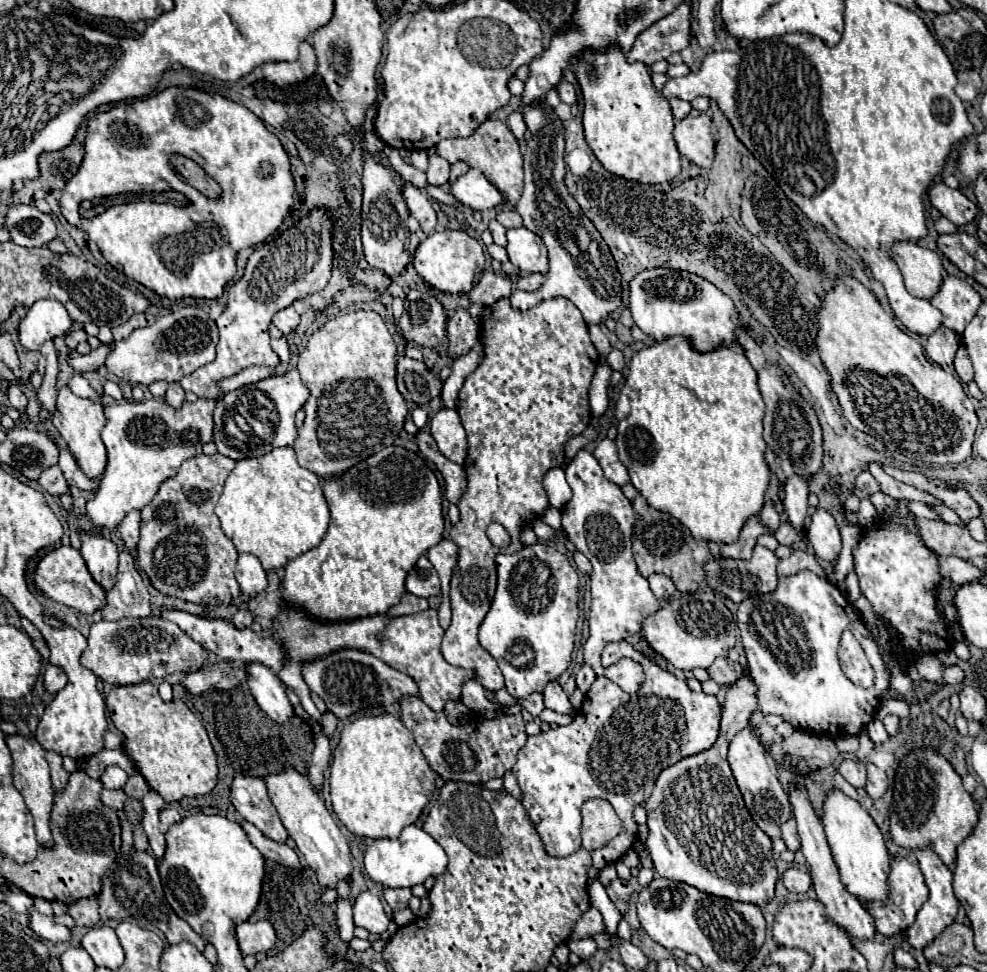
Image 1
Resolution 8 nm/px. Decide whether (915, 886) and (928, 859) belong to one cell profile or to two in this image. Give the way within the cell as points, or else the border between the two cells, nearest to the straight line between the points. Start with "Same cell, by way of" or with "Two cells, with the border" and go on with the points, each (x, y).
Two cells, with the border (905, 934), (907, 929), (914, 923), (914, 920), (916, 920), (918, 910), (929, 898), (929, 888), (926, 886), (924, 875), (918, 864)

